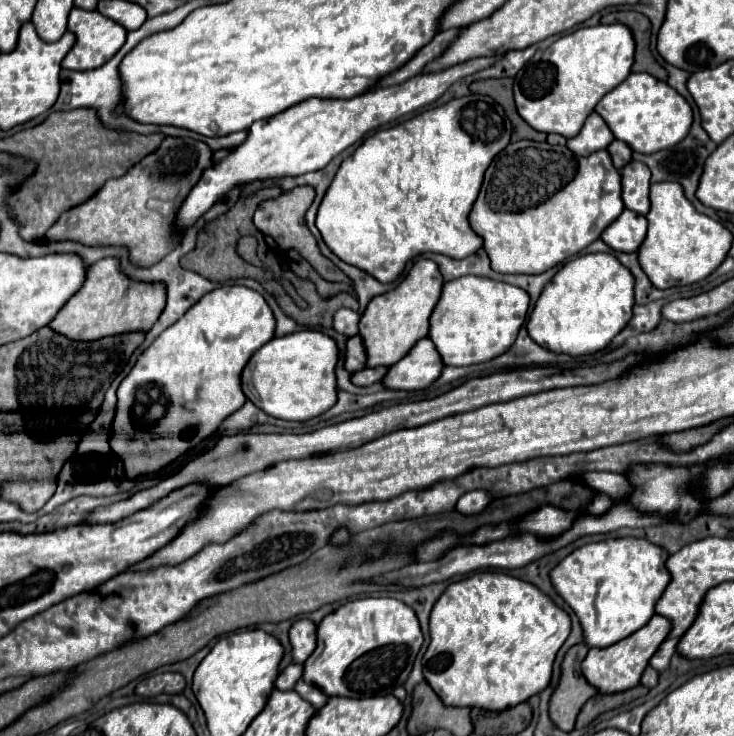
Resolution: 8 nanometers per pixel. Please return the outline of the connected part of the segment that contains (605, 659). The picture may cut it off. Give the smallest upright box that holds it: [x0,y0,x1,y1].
[581,615,671,693]

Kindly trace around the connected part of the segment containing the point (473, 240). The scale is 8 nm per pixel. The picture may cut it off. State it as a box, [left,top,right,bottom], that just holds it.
[315,95,511,283]

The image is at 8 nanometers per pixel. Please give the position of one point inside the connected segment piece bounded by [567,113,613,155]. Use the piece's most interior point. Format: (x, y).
(594, 135)

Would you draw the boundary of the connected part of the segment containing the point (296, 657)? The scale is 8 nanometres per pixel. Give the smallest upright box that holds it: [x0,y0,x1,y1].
[289,619,317,663]

